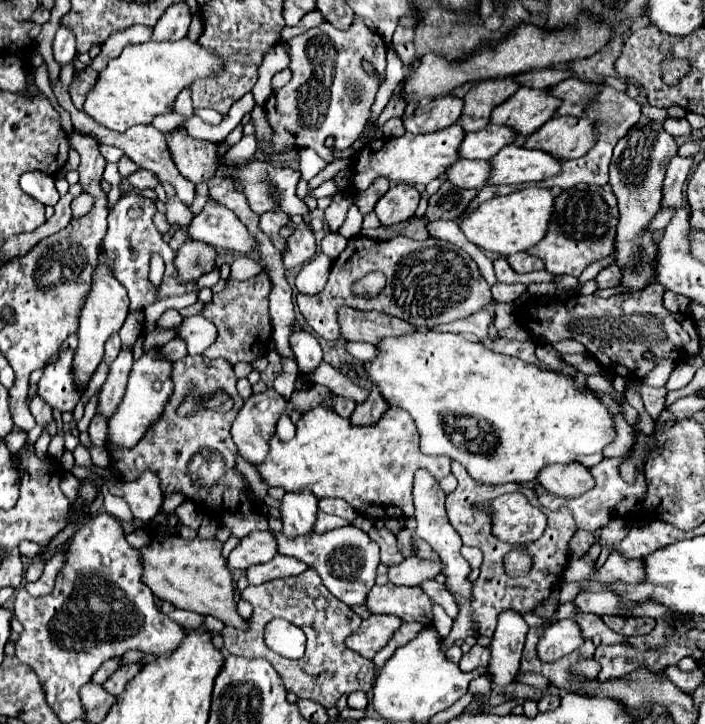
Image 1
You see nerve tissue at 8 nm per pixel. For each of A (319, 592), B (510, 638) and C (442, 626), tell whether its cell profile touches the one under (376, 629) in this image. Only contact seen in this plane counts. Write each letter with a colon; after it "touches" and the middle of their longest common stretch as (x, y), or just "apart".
A: touches (353, 649)
B: apart
C: apart

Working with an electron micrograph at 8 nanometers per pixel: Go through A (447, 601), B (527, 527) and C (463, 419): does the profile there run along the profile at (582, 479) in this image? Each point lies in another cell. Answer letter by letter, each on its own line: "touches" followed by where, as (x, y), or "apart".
A: apart
B: apart
C: touches (552, 463)

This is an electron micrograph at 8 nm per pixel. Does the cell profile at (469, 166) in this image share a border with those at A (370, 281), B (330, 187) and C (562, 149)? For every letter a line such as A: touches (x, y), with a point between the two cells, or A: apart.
A: apart
B: apart
C: apart

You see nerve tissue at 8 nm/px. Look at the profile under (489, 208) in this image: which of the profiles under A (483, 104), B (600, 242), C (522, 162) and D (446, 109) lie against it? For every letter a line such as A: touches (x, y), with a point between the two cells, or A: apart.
A: apart
B: touches (548, 224)
C: touches (527, 183)
D: apart

